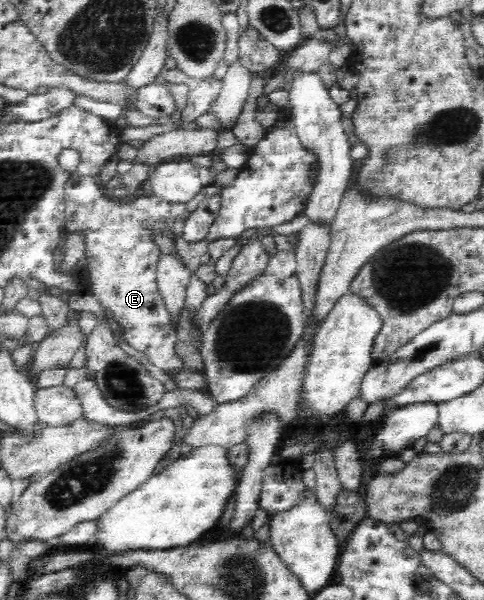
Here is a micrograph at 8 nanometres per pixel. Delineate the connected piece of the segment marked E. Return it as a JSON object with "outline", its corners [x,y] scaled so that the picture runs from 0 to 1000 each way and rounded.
{"outline":[[[163,295],[143,298],[134,305],[132,317],[132,392],[167,387],[176,397],[176,428],[182,433],[180,445],[188,470],[188,493],[194,500],[231,522],[236,535],[250,545],[256,565],[287,588],[295,588],[308,605],[341,622],[353,635],[366,632],[380,605],[366,592],[362,568],[366,568],[366,548],[357,545],[349,517],[337,503],[337,495],[326,488],[322,467],[324,435],[333,428],[326,410],[316,395],[331,390],[331,383],[351,382],[370,358],[378,358],[382,340],[345,338],[333,335],[320,323],[291,325],[275,335],[262,332],[233,335],[209,318],[209,310],[198,295]]]}

